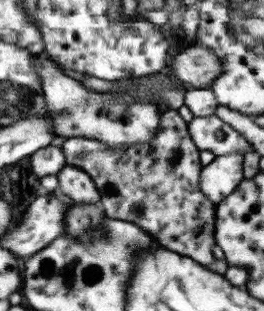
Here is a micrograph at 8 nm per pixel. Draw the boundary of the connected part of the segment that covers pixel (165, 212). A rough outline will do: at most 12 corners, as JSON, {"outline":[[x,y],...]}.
{"outline":[[176,110],[146,142],[73,137],[106,217],[207,266],[216,208]]}

